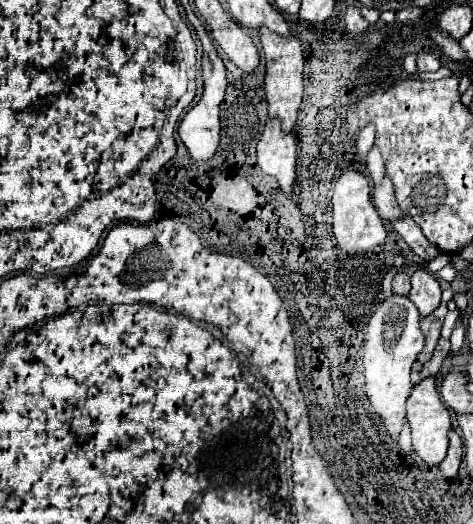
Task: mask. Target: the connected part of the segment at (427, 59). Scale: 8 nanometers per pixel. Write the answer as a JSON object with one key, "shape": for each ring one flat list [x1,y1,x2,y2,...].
{"shape":[[421,51,417,55,417,69,419,71,437,71,441,67,441,59,429,51]]}

